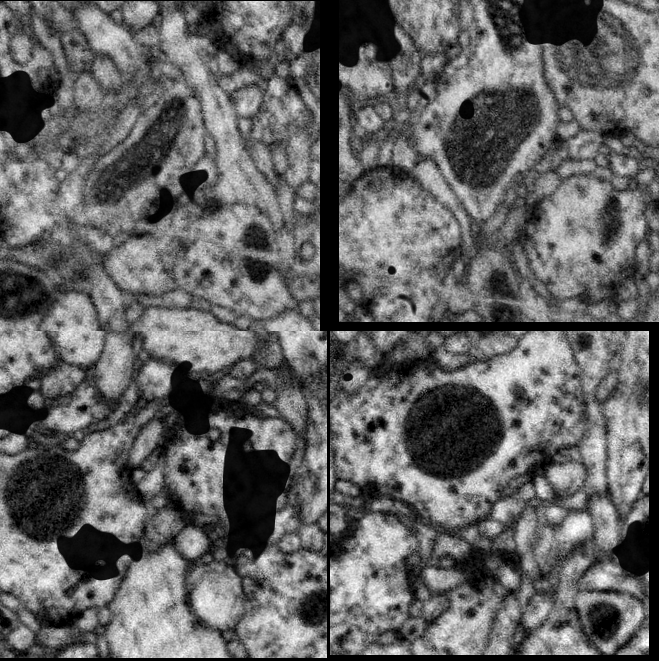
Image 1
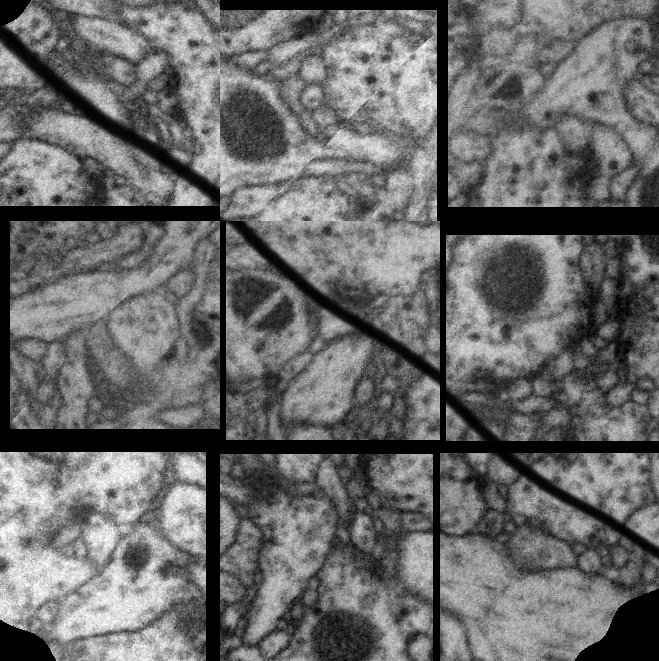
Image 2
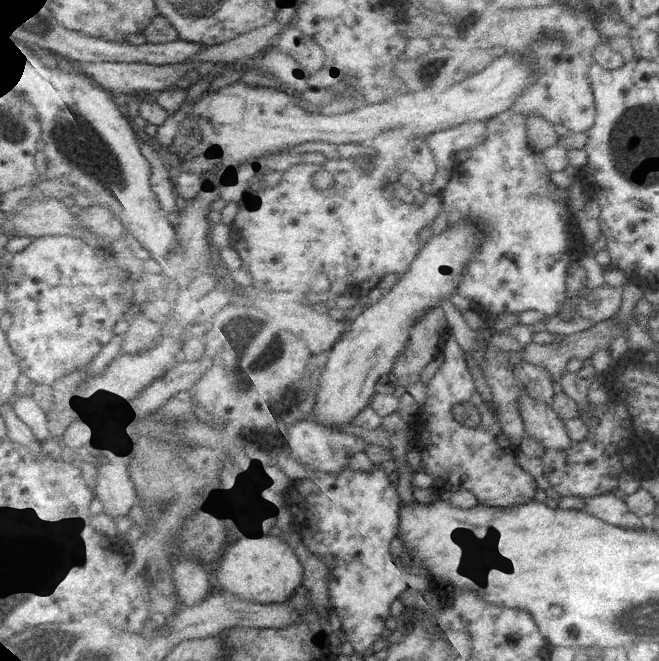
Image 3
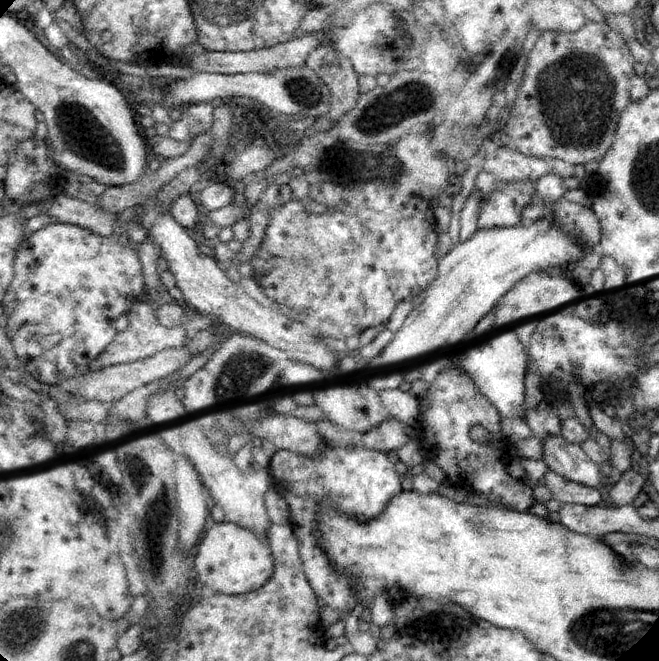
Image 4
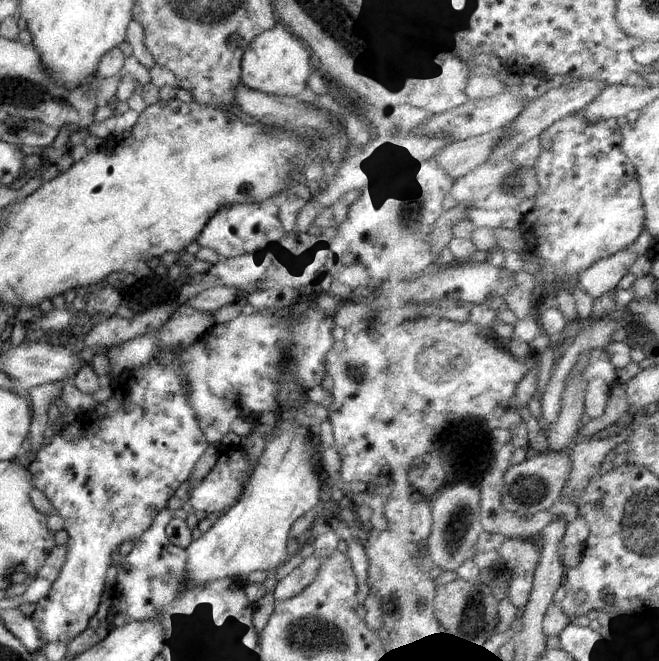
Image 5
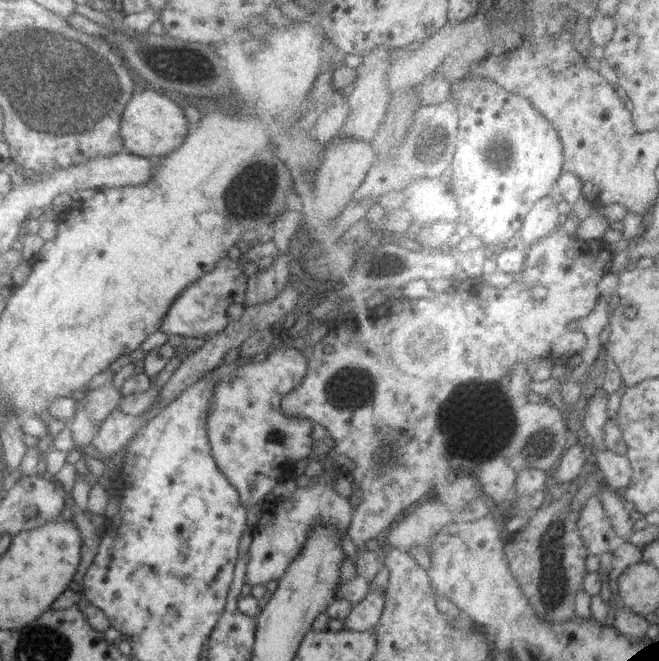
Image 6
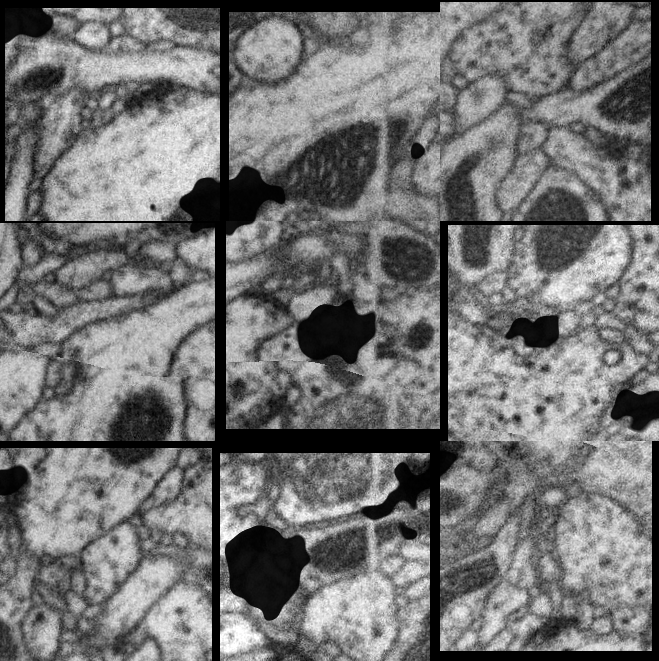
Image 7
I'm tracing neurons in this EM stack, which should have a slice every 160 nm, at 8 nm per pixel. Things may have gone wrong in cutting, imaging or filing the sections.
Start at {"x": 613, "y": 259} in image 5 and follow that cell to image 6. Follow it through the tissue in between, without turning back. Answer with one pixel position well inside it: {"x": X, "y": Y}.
{"x": 542, "y": 220}

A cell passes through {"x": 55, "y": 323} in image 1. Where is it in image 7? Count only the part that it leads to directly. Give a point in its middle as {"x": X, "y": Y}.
{"x": 271, "y": 50}

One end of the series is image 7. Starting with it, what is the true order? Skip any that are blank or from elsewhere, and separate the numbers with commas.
7, 6, 5, 4, 3, 2, 1

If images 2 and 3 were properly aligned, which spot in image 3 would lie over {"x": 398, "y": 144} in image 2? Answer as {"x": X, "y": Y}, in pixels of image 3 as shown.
{"x": 374, "y": 119}

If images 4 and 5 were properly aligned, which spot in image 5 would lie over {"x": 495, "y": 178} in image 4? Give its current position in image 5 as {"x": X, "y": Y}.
{"x": 334, "y": 542}

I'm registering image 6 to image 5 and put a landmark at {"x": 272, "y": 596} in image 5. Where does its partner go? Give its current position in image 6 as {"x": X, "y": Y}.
{"x": 359, "y": 624}

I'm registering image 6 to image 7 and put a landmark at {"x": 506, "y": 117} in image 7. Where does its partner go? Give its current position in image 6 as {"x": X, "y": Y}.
{"x": 405, "y": 74}

